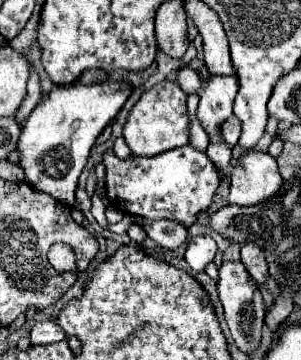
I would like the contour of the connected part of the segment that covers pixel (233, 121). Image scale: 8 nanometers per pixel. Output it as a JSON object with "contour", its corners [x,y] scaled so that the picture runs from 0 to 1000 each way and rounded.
{"contour":[[[774,319],[774,325],[761,325],[761,331],[748,336],[748,347],[741,347],[741,381],[748,381],[748,397],[774,414],[781,397],[787,397],[787,386],[794,386],[794,375],[801,375],[801,336]]]}

